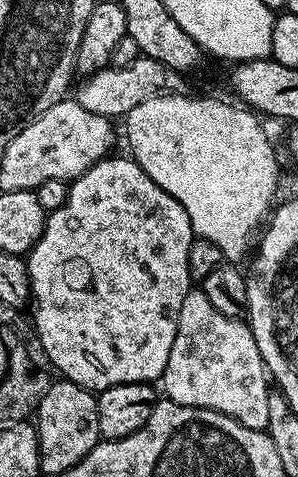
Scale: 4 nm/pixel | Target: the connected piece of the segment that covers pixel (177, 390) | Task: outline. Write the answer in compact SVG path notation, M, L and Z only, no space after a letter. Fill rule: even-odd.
M191 288L184 296L184 304L180 304L176 340L172 340L172 352L168 352L168 364L162 373L160 386L164 394L166 389L165 397L169 401L224 412L244 424L244 428L265 430L268 424L268 396L272 386L249 325L243 319L229 318L224 316L224 312L216 312L201 289Z

